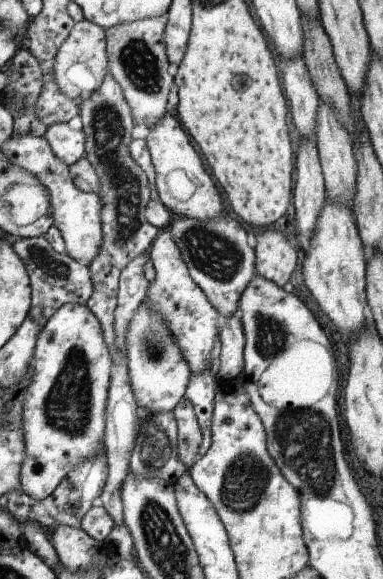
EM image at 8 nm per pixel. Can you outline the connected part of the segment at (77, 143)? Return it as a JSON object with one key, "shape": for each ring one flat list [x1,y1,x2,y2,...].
{"shape":[[67,123,51,125,45,131,55,156,68,167,74,165,86,152,86,135,83,131,72,130]]}

